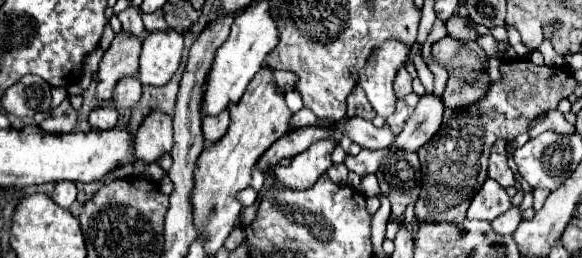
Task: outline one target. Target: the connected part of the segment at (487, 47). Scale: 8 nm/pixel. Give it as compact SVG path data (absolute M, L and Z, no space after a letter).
M491 34L478 36L478 43L482 46L482 49L488 54L490 57L496 57L498 54L497 44L498 42L494 39Z

